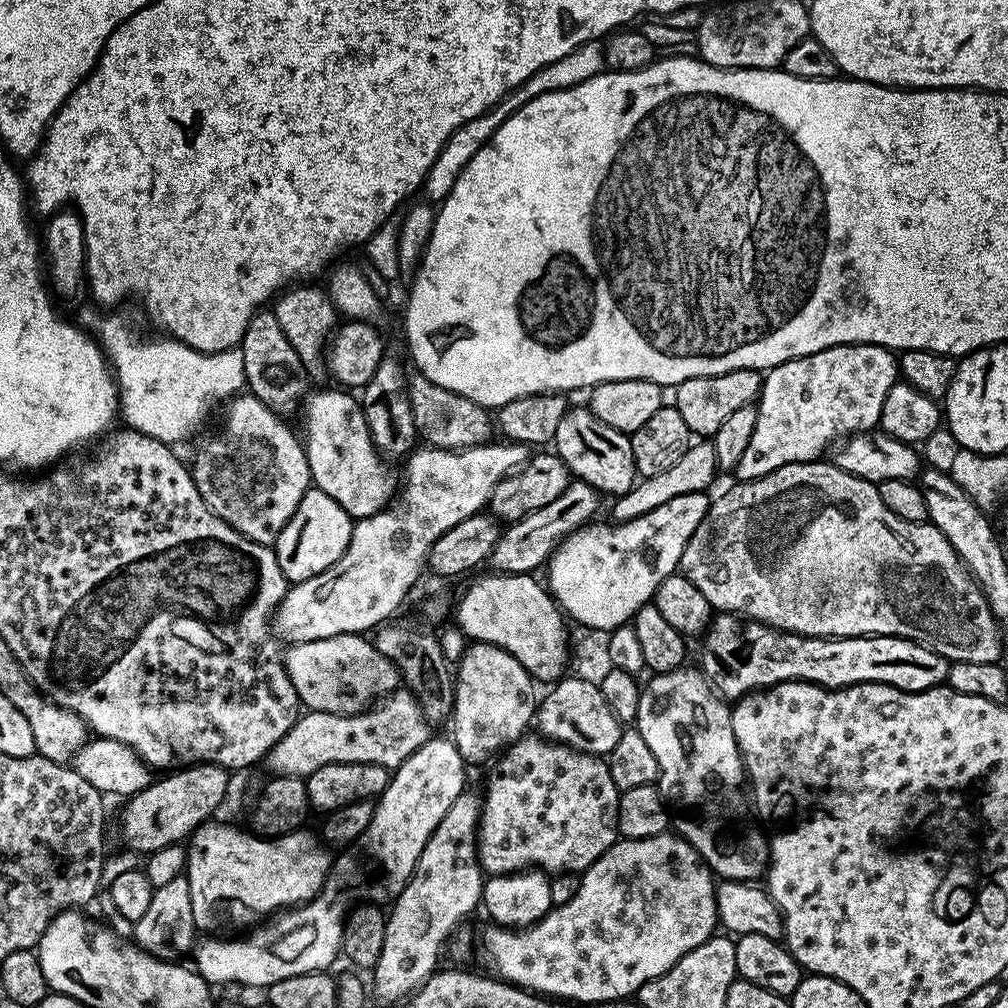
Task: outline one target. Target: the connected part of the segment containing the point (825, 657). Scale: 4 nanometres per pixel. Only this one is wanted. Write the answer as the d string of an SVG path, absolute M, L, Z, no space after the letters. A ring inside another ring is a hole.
M735 614L713 615L706 631L703 633L704 645L700 648L700 661L698 667L707 678L709 684L725 701L735 702L742 696L747 696L750 692L755 692L761 688L771 688L774 684L781 684L787 680L801 680L807 684L820 684L824 688L848 688L851 684L889 684L895 688L900 688L903 692L925 692L927 688L935 688L943 685L948 679L950 661L942 654L938 654L926 644L917 644L914 640L904 640L900 636L842 636L833 638L831 636L799 636L793 632L780 632L768 624L757 624L749 622Z

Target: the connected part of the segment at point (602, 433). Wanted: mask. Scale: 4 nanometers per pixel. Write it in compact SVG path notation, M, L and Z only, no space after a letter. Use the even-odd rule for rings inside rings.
M586 406L569 407L558 426L554 451L575 479L586 482L605 497L615 498L626 494L638 479L631 435L614 430L614 426L606 426L606 422L602 422L602 418L598 418Z

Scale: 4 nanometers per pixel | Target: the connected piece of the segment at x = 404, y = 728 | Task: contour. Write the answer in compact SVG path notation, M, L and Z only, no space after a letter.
M401 686L394 692L376 701L371 708L353 715L330 714L326 711L307 711L296 720L294 726L273 746L266 757L266 765L273 775L292 776L305 779L322 766L330 764L373 764L389 770L395 770L399 764L406 762L414 750L418 750L430 738L430 725L420 714L420 703L416 695Z

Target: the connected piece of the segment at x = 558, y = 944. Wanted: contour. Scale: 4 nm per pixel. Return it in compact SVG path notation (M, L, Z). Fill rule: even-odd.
M669 830L658 834L654 838L638 838L637 840L617 839L615 844L611 844L596 861L589 866L580 876L580 885L578 894L570 898L570 902L553 906L542 920L531 928L505 928L503 926L488 926L484 932L484 937L479 937L478 944L484 947L484 964L489 973L495 974L499 979L515 984L517 988L525 989L529 992L543 994L548 998L559 998L564 1000L577 1000L580 1004L596 1004L603 1006L606 1002L615 1000L623 1002L624 999L635 997L636 992L646 983L647 980L658 978L670 970L694 946L702 946L714 935L718 928L718 917L716 915L716 886L717 881L714 879L714 873L703 858L690 846L690 842L675 831Z

